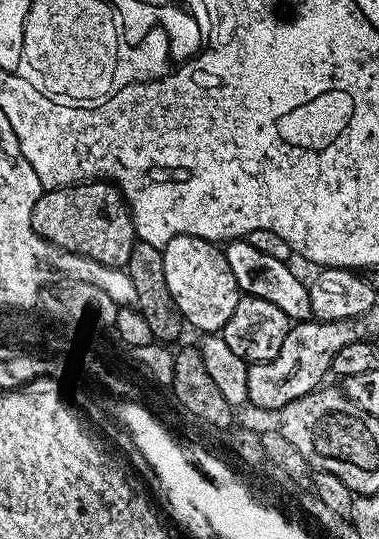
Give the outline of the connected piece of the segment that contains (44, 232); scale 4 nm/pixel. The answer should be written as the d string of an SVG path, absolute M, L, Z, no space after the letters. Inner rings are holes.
M103 180L41 191L32 215L34 230L65 253L85 256L102 266L127 269L130 250L138 243L132 209L117 185Z

